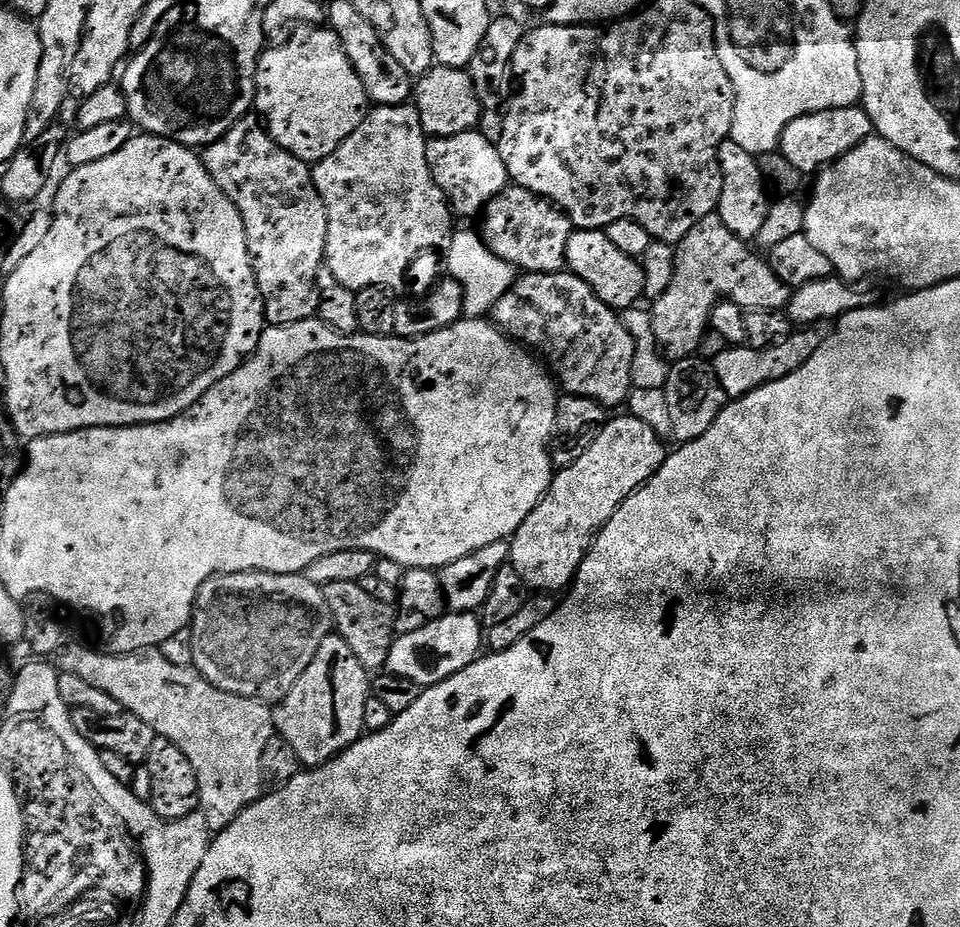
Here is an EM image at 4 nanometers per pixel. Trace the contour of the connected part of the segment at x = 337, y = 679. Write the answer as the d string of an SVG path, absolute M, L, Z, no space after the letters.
M325 635L322 646L318 646L318 654L314 654L314 662L306 666L290 694L275 705L275 731L287 744L294 746L294 754L298 754L305 769L317 768L365 735L362 713L366 710L369 695L369 669L354 658L354 650L350 650L342 637Z

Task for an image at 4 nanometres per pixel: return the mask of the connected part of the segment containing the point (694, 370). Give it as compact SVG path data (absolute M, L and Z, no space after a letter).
M699 358L677 360L669 367L668 377L662 389L664 412L668 415L668 428L677 445L689 444L714 426L714 418L730 402L714 374L711 363Z

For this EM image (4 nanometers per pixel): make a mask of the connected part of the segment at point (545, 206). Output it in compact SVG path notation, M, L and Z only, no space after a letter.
M509 186L485 206L483 220L484 225L479 225L478 231L484 238L484 245L521 273L565 271L568 263L566 246L572 237L574 225L556 205L535 196L530 190Z

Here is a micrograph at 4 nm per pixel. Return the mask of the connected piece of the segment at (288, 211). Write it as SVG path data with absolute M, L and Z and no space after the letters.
M249 114L242 117L222 138L203 149L202 159L214 182L234 202L238 214L242 214L242 226L246 230L246 246L258 282L260 297L264 300L264 319L269 325L281 328L294 322L311 320L318 310L319 292L316 279L325 263L326 206L318 194L318 186L312 177L312 168L294 154L290 154L262 123L261 117Z

